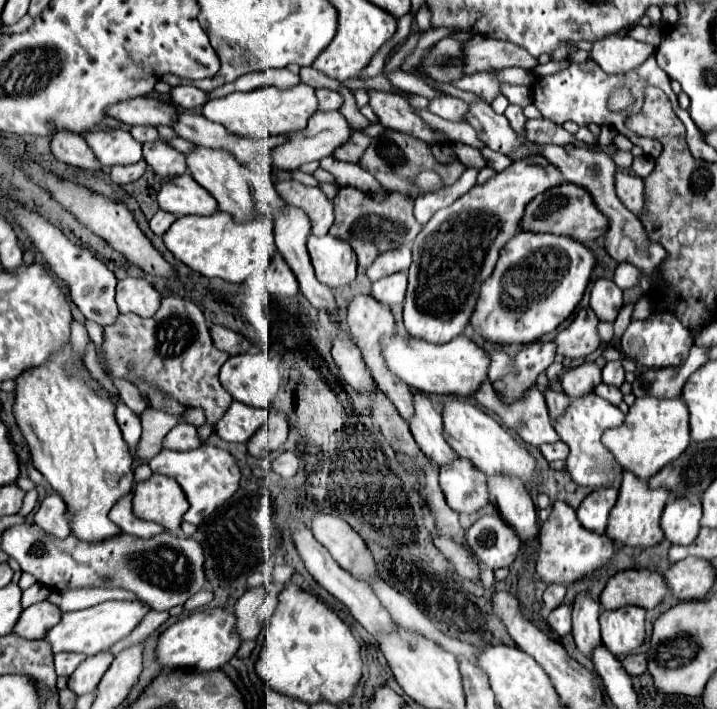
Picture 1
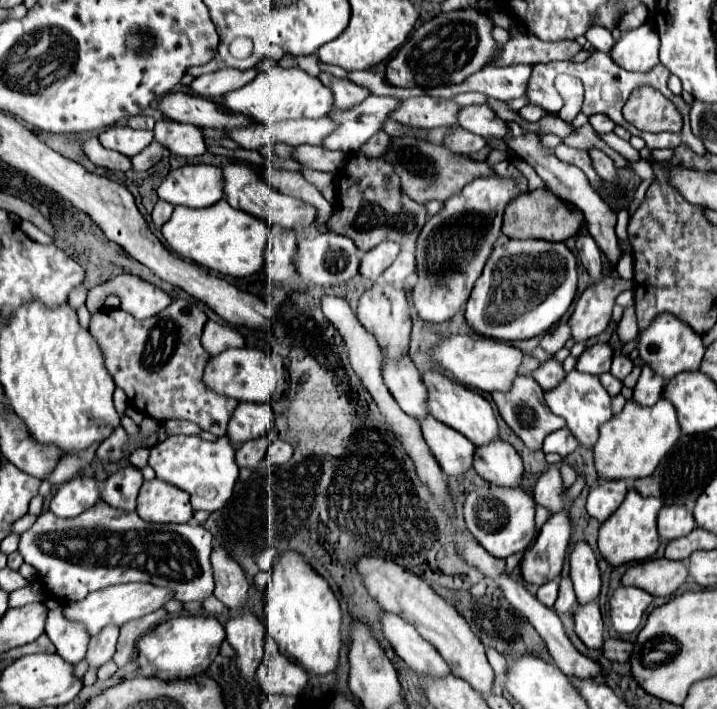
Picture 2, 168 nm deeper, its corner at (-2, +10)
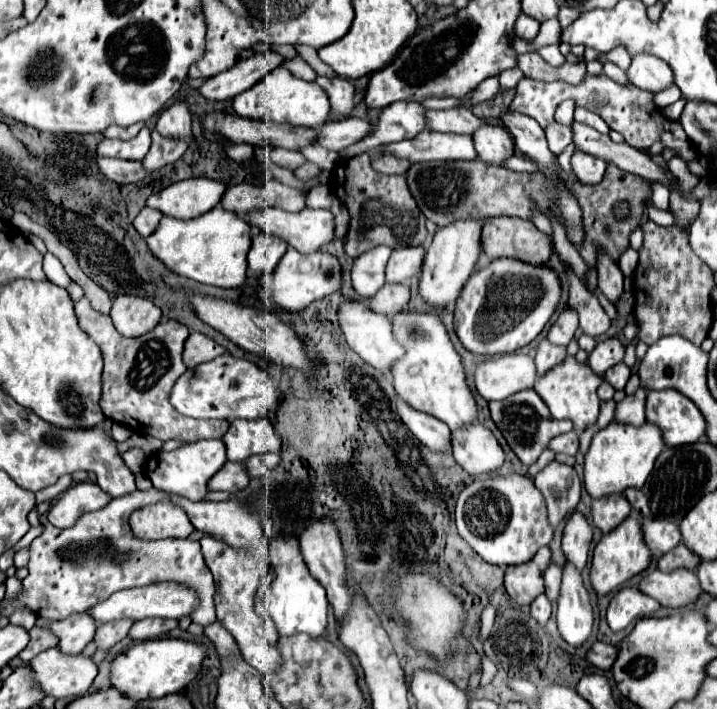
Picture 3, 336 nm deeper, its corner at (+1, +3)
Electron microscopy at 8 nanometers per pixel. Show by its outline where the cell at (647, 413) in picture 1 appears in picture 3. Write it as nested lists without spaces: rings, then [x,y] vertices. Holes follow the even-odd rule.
[[[609,423],[605,429],[597,431],[591,439],[591,447],[585,455],[585,489],[597,499],[601,495],[623,493],[629,487],[641,487],[649,473],[653,471],[655,459],[665,449],[663,431],[653,423],[643,423],[639,427],[627,423]]]

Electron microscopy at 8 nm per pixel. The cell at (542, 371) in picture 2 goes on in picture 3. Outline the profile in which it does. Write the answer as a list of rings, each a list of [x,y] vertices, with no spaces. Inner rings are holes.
[[[543,339],[537,347],[537,357],[535,357],[535,367],[537,367],[537,375],[545,375],[547,371],[551,371],[553,367],[561,365],[561,361],[565,359],[565,347],[553,347],[551,343],[547,343],[547,339]]]

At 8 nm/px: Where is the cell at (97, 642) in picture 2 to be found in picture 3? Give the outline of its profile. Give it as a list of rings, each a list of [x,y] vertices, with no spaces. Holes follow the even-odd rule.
[[[119,619],[117,623],[105,623],[105,625],[99,625],[97,631],[95,631],[95,645],[97,649],[111,649],[115,643],[119,643],[121,639],[127,637],[127,631],[133,623],[129,623],[129,619]]]

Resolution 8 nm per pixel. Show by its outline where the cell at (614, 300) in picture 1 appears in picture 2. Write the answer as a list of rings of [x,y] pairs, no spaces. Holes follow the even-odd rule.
[[[580,228],[580,236],[576,238],[576,250],[582,266],[588,270],[588,274],[594,280],[598,280],[602,276],[602,256],[600,256],[600,248],[596,246],[596,242],[592,240],[586,228]]]

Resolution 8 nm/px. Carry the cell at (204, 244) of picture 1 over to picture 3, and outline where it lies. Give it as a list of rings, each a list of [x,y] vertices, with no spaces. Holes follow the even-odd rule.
[[[221,207],[209,213],[181,221],[175,217],[163,217],[157,231],[147,237],[147,245],[173,273],[187,279],[215,285],[215,287],[241,287],[247,279],[247,253],[251,249],[251,227],[233,211]]]

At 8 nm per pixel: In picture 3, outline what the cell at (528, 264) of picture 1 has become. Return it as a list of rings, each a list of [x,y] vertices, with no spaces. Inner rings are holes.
[[[501,257],[471,275],[455,307],[455,333],[463,347],[477,355],[511,353],[529,345],[549,323],[561,299],[557,271],[521,259]]]

